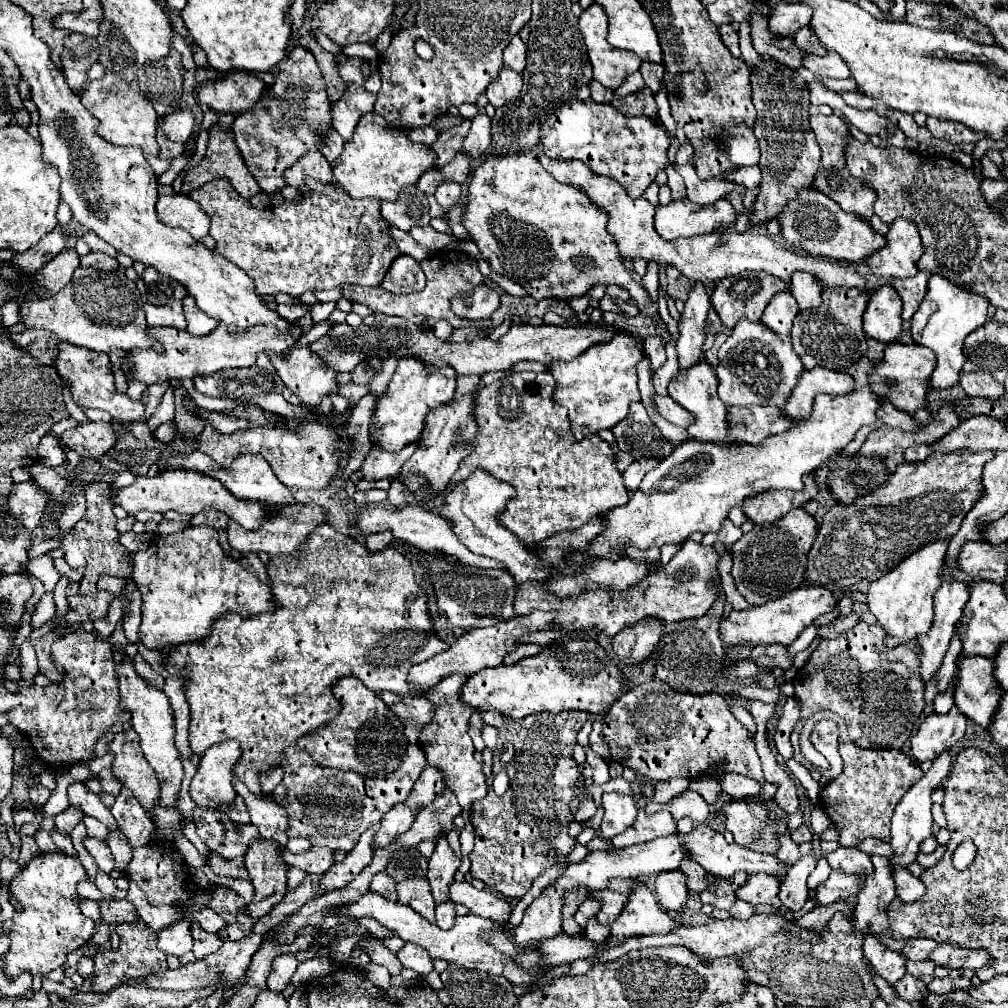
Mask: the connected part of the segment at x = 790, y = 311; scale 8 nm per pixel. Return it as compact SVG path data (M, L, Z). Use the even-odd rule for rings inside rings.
M777 293L763 311L761 323L777 335L789 335L791 323L797 315L797 301L791 293Z

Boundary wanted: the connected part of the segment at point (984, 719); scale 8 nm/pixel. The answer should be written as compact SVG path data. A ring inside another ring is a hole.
M959 657L955 673L953 699L959 713L973 719L981 727L989 727L999 707L1003 689L993 677L993 659Z

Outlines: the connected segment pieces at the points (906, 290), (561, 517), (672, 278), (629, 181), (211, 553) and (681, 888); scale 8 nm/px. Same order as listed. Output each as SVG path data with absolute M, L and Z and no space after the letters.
M919 273L907 281L903 279L893 279L893 287L895 291L899 293L901 301L903 301L903 313L901 317L905 321L909 321L913 317L913 313L917 311L919 307L919 301L923 301L925 293L927 293L927 281L929 281L929 275L927 273Z
M549 371L543 373L509 373L503 379L481 387L475 395L473 415L477 421L477 437L473 439L473 451L461 463L457 473L451 477L449 487L455 487L459 481L465 481L475 469L491 473L497 481L509 483L515 489L511 501L499 523L517 535L523 545L533 545L565 529L577 529L585 525L593 515L603 515L613 507L619 507L629 501L629 493L623 485L621 473L615 469L615 453L609 443L599 435L589 435L583 441L577 441L569 429L567 409L557 405L551 395L555 391L555 379Z
M675 267L667 269L667 293L677 301L687 301L687 293L691 289L691 281L683 277Z
M573 97L541 123L539 137L543 155L553 161L583 161L593 173L619 181L629 197L641 197L655 181L657 171L671 165L667 159L669 137L665 129L647 117L627 117L611 103Z
M209 525L187 527L179 533L167 535L163 539L153 539L153 543L133 555L133 579L143 599L141 625L139 625L139 641L149 649L163 651L171 645L179 645L185 641L201 641L211 635L211 625L227 611L239 613L241 617L249 617L255 613L263 613L275 607L275 599L271 597L271 579L265 577L267 567L255 553L249 553L249 561L235 561L223 553L217 541L217 531Z
M665 871L659 873L655 879L657 899L663 909L681 909L689 897L685 875L681 871Z

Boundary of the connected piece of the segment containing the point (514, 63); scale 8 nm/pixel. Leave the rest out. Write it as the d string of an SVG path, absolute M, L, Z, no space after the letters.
M515 35L511 39L511 43L507 45L507 49L503 51L503 65L519 75L523 73L523 69L525 69L525 45L519 39L519 35Z

